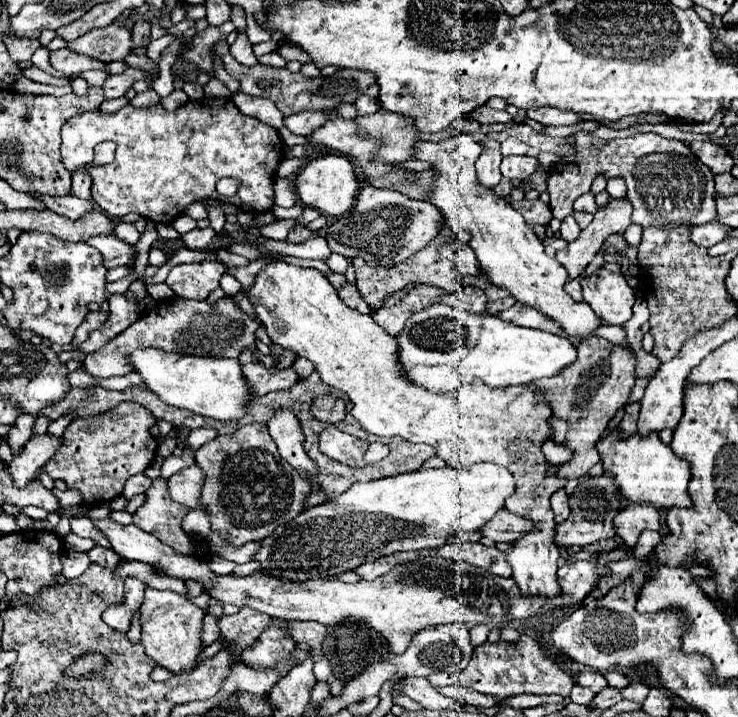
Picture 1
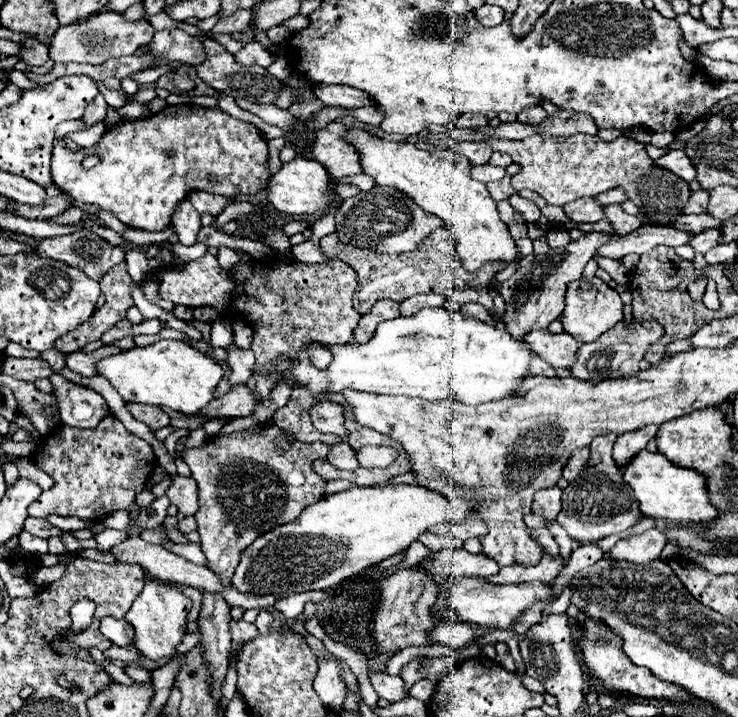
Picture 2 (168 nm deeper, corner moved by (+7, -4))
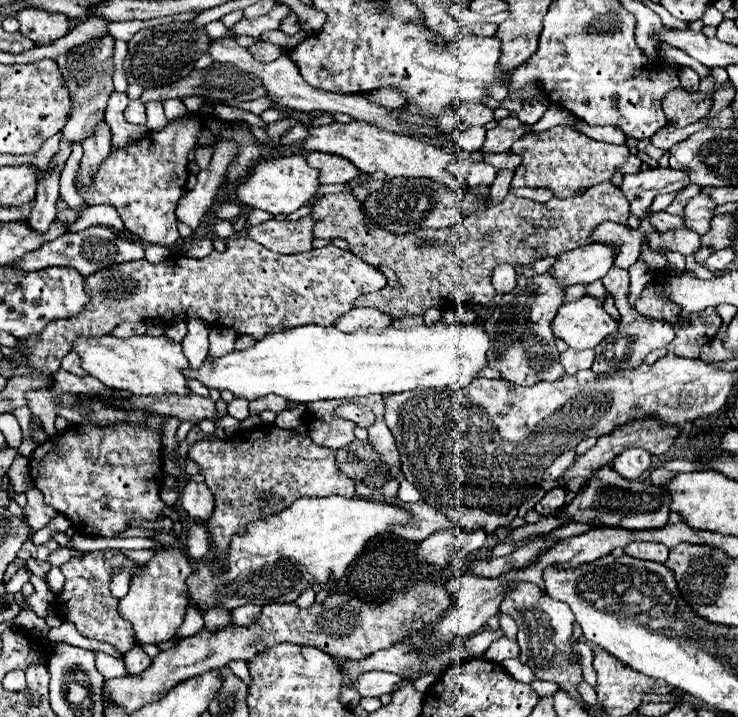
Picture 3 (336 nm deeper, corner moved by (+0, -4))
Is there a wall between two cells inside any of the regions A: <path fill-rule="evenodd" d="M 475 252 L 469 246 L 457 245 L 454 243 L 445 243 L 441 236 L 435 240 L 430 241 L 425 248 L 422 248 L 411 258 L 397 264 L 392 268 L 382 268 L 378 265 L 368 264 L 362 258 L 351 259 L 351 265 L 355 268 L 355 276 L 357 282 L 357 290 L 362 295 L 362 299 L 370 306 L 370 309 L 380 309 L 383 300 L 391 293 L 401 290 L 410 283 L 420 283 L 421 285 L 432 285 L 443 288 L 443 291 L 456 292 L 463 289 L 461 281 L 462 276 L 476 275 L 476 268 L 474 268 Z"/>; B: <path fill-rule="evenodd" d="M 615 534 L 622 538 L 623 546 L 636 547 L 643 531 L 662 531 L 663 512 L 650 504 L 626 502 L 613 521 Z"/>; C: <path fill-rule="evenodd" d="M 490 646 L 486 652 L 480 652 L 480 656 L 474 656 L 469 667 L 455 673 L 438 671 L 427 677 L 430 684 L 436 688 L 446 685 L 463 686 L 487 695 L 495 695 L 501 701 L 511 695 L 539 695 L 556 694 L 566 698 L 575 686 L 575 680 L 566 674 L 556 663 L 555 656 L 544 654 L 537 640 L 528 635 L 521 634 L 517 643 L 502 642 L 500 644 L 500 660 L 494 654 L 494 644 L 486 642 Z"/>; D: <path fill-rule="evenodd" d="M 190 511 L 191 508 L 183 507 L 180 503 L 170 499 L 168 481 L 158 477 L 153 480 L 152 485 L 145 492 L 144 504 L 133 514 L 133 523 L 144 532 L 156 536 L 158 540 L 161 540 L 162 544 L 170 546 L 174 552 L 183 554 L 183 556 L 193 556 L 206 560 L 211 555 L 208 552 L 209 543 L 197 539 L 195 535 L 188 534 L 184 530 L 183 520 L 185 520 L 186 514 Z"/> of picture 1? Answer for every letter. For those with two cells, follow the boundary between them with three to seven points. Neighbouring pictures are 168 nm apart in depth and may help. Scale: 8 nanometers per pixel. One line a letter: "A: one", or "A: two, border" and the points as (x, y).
A: one
B: one
C: one
D: one

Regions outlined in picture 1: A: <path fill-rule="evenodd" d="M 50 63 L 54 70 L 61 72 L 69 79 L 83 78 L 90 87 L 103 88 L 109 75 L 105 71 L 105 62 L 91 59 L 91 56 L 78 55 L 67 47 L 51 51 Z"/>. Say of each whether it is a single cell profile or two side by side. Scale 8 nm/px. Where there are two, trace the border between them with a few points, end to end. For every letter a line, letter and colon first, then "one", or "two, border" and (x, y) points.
A: two, border (104, 70), (89, 69), (77, 76)

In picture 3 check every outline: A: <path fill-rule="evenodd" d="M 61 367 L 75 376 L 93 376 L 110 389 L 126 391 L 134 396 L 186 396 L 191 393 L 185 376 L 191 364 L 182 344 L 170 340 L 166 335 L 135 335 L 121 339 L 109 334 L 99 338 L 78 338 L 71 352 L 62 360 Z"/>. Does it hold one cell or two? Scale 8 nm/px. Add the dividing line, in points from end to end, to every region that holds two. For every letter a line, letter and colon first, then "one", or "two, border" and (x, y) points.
A: two, border (72, 349), (80, 356), (81, 368), (87, 374)

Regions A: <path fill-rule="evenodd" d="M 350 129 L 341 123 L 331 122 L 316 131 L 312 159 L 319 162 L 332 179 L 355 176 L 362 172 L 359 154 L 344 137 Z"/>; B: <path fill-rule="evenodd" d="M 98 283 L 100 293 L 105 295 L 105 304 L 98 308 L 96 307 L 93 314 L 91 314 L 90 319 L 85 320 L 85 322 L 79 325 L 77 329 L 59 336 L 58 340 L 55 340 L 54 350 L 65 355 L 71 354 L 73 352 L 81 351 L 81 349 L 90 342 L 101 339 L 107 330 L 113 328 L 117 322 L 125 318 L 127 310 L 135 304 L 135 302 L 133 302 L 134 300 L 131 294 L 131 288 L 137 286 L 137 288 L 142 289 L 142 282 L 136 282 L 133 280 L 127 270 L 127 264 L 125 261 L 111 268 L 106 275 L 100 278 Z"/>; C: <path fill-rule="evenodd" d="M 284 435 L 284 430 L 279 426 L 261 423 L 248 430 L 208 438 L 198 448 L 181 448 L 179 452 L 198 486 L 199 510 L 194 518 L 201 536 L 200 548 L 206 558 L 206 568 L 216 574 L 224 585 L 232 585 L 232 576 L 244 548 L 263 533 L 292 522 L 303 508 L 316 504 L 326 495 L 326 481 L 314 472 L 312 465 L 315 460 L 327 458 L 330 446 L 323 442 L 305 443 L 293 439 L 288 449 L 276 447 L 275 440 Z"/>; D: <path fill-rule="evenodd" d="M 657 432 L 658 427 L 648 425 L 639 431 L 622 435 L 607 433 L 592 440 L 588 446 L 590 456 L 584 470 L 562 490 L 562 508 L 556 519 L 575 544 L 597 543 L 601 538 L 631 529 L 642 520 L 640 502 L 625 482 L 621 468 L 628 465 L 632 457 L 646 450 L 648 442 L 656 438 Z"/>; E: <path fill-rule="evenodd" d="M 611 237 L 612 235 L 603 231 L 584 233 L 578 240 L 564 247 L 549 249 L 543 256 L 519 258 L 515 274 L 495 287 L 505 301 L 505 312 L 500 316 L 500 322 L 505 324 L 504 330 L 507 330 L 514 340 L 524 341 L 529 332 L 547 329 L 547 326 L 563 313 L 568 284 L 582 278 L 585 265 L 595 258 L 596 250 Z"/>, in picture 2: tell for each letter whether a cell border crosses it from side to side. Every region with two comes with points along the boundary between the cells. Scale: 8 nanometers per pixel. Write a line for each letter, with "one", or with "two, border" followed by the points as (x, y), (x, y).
A: one
B: one
C: one
D: two, border (617, 435), (611, 454), (612, 459), (621, 467)
E: one

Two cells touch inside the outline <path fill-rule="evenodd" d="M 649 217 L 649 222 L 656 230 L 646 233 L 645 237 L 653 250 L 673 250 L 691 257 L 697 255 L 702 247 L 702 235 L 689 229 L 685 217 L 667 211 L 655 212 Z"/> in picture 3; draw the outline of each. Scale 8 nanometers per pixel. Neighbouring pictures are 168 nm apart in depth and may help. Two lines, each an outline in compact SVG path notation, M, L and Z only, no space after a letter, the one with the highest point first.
M655 212L650 214L650 223L656 229L655 231L664 233L669 230L679 230L687 226L685 217L679 215L673 215L665 212Z
M688 226L664 233L652 230L650 233L646 233L645 237L653 250L673 250L684 254L684 256L695 257L698 249L702 247L702 235L690 230Z

